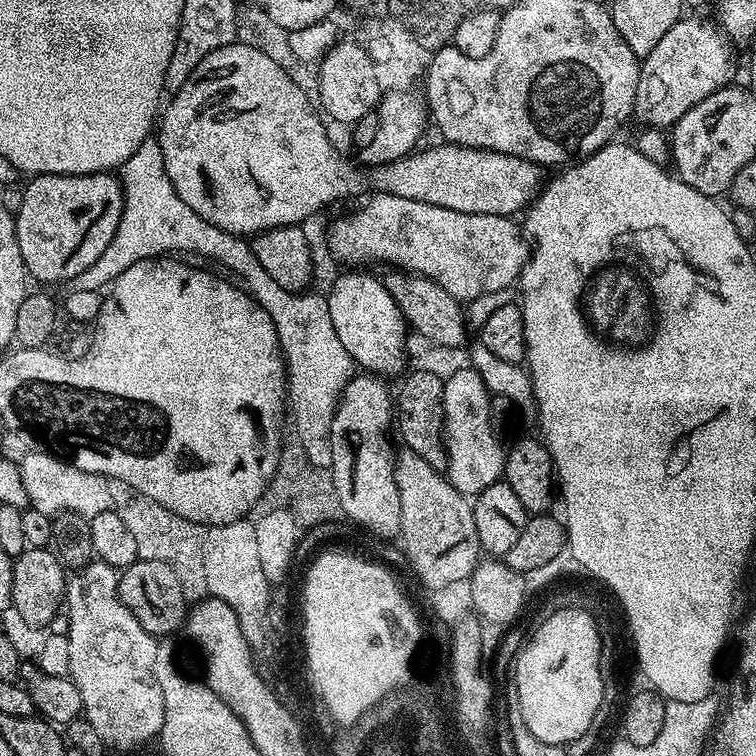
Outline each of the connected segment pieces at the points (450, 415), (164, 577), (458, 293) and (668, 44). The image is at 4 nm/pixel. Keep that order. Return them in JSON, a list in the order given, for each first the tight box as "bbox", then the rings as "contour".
[{"bbox":[444,366,505,498],"contour":[[[467,366],[458,370],[444,381],[444,443],[448,450],[448,466],[446,475],[449,482],[469,498],[474,498],[486,490],[491,484],[497,483],[504,474],[505,449],[500,449],[501,437],[492,429],[492,419],[490,418],[490,406],[493,397],[488,391],[486,382],[471,368]]]},{"bbox":[119,560,190,638],"contour":[[[135,560],[119,573],[119,597],[150,635],[163,638],[181,631],[190,611],[190,600],[184,597],[185,585],[180,575],[166,562]]]},{"bbox":[326,192,530,302],"contour":[[[382,192],[373,195],[373,197],[373,200],[365,202],[364,208],[350,213],[349,216],[338,217],[329,226],[326,247],[337,264],[341,266],[368,266],[364,264],[370,263],[371,260],[377,260],[380,264],[388,264],[384,266],[395,266],[397,269],[405,272],[414,272],[418,276],[430,278],[434,282],[438,282],[438,286],[442,286],[442,290],[446,290],[446,294],[450,294],[455,300],[461,302],[473,300],[482,294],[494,294],[503,288],[512,288],[519,281],[520,271],[526,266],[530,255],[530,244],[526,239],[525,233],[522,231],[521,225],[515,219],[506,216],[495,216],[494,214],[462,214],[458,210],[446,210],[442,206],[430,206],[426,202],[414,202],[410,198],[398,198],[389,192]]]},{"bbox":[634,18,736,129],"contour":[[[681,18],[674,26],[670,26],[670,30],[666,30],[666,35],[654,46],[654,50],[650,50],[650,54],[640,60],[634,116],[641,120],[641,125],[671,129],[682,118],[682,114],[698,106],[702,98],[710,98],[710,94],[714,94],[719,88],[729,87],[733,83],[732,71],[736,68],[732,61],[733,45],[723,31],[711,19],[708,20]]]}]

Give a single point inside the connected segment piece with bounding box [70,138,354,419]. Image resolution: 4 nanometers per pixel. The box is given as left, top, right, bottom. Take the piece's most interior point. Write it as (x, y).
(155, 221)

